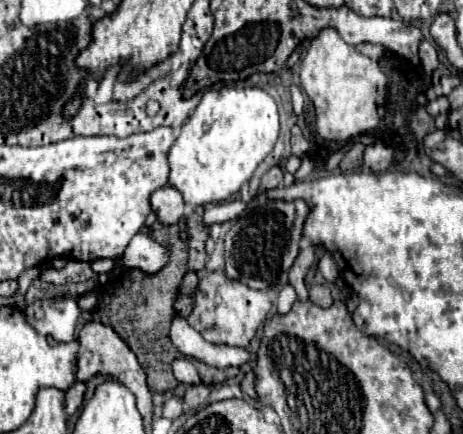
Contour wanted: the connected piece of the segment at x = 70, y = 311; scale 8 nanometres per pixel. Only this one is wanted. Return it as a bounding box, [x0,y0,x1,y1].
[24,297,80,341]

